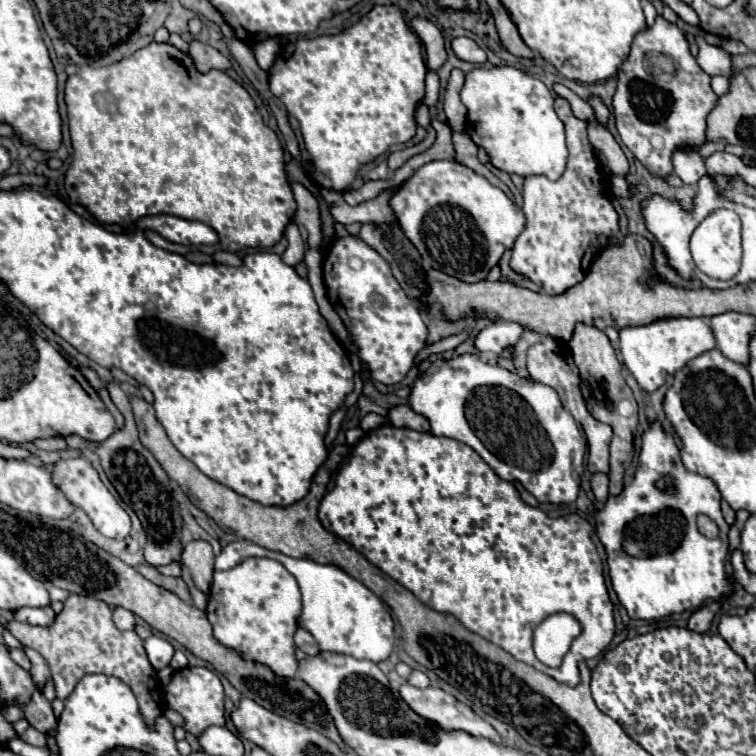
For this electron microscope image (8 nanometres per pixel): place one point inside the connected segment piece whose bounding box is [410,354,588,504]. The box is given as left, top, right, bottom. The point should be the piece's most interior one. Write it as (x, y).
(518, 427)

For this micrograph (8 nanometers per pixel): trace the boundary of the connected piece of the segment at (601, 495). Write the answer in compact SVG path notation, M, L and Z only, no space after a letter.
M606 474L592 476L592 492L596 496L598 508L602 508L606 504L606 498L608 498L608 476Z

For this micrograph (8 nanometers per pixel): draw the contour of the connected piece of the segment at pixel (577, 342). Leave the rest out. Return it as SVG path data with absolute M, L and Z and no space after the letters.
M576 324L574 336L568 342L572 350L572 358L580 370L580 390L582 398L586 400L588 406L598 408L598 410L588 410L596 420L606 422L614 430L614 438L610 444L610 494L620 494L622 492L622 478L624 478L624 468L628 462L632 462L632 452L634 452L634 426L638 426L638 406L632 396L630 386L626 384L622 376L622 366L616 358L616 352L606 338L606 334L598 328L586 326L586 324Z

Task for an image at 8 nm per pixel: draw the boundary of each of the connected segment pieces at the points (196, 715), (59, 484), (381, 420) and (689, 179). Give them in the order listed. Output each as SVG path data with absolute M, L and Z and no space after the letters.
M182 668L174 672L172 680L164 688L164 706L176 710L184 718L184 730L200 736L208 726L226 726L224 712L224 688L214 672L208 668Z
M66 458L66 460L58 460L52 466L52 482L54 486L78 508L82 508L88 518L92 520L94 528L104 534L106 538L114 538L114 540L124 540L130 530L132 530L132 520L128 516L128 512L112 498L112 494L108 492L108 488L102 484L96 468L86 460L86 458Z
M366 414L364 418L362 418L362 422L360 422L360 428L364 430L364 432L368 432L368 430L372 430L372 428L378 428L378 426L382 426L382 424L386 424L388 422L388 418L384 418L384 416L378 416L378 414Z
M676 150L672 162L676 168L676 176L680 176L684 184L698 184L700 178L708 176L704 158L696 150Z

